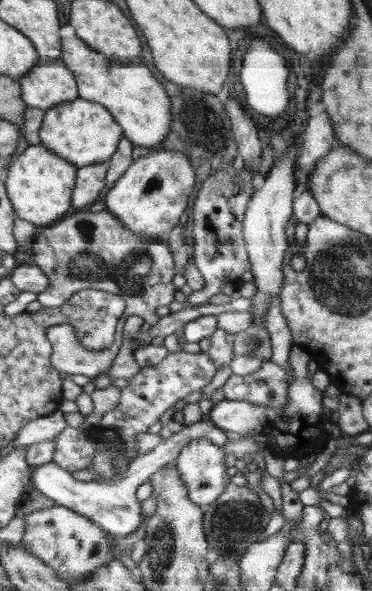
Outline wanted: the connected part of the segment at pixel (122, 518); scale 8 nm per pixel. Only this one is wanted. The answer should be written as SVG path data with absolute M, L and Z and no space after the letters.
M199 421L192 425L185 426L181 431L175 432L165 440L165 443L157 445L151 452L145 455L139 455L132 459L128 469L107 481L77 481L72 476L72 472L63 469L54 462L37 466L33 469L31 476L31 485L37 491L50 497L55 503L65 506L66 509L88 518L93 524L99 525L105 532L110 533L112 537L124 539L127 535L133 533L141 524L141 503L135 496L135 491L139 485L143 485L157 470L167 464L175 463L180 451L184 449L191 441L197 439L208 439L217 446L226 445L229 442L225 430L217 427L213 421Z

